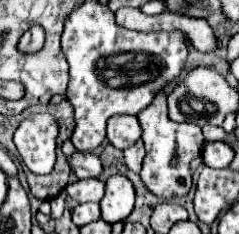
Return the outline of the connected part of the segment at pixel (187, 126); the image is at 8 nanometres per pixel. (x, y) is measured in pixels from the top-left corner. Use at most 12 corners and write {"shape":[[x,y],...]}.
{"shape":[[159,91],[139,115],[141,179],[159,197],[191,189],[201,127],[175,123]]}

